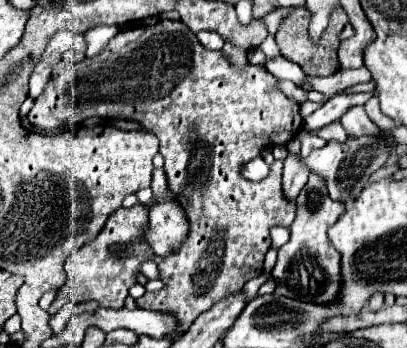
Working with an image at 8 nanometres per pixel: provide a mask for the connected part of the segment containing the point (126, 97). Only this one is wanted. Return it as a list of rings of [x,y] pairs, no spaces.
[[[160,20],[154,26],[140,26],[140,28],[128,28],[128,30],[120,30],[110,44],[106,46],[106,50],[94,58],[84,58],[78,64],[70,64],[70,62],[60,62],[54,68],[54,76],[50,78],[50,84],[46,86],[46,92],[42,96],[38,96],[38,100],[34,102],[34,108],[28,114],[28,120],[32,126],[40,128],[40,130],[56,130],[60,126],[78,126],[82,120],[90,118],[90,116],[98,116],[98,118],[122,118],[122,120],[134,120],[138,124],[142,124],[144,128],[152,130],[158,140],[160,140],[160,150],[164,156],[164,172],[168,176],[168,186],[172,188],[172,192],[176,194],[178,202],[186,208],[188,212],[188,220],[190,220],[190,232],[186,242],[170,256],[166,256],[158,268],[160,268],[160,278],[166,282],[166,286],[160,292],[146,292],[142,298],[136,300],[136,304],[140,308],[150,308],[150,310],[160,310],[160,312],[178,312],[178,322],[182,324],[180,332],[186,332],[192,324],[192,320],[196,320],[202,312],[210,310],[218,300],[238,292],[250,278],[260,276],[262,274],[262,264],[264,264],[264,256],[270,250],[270,228],[272,226],[290,226],[294,220],[294,204],[288,204],[288,200],[282,200],[282,160],[274,160],[274,164],[270,166],[270,176],[266,180],[260,180],[258,184],[246,180],[240,170],[246,162],[250,162],[252,158],[260,156],[260,148],[268,148],[268,146],[278,146],[278,144],[286,144],[292,138],[296,138],[296,134],[302,128],[302,116],[300,116],[300,104],[296,104],[294,100],[290,100],[288,96],[284,96],[282,90],[278,90],[278,82],[280,78],[272,76],[268,70],[258,68],[254,64],[248,64],[246,68],[236,68],[230,58],[222,52],[222,50],[208,50],[204,48],[198,40],[192,40],[188,36],[184,36],[184,24],[182,22],[170,22],[170,20]]]

